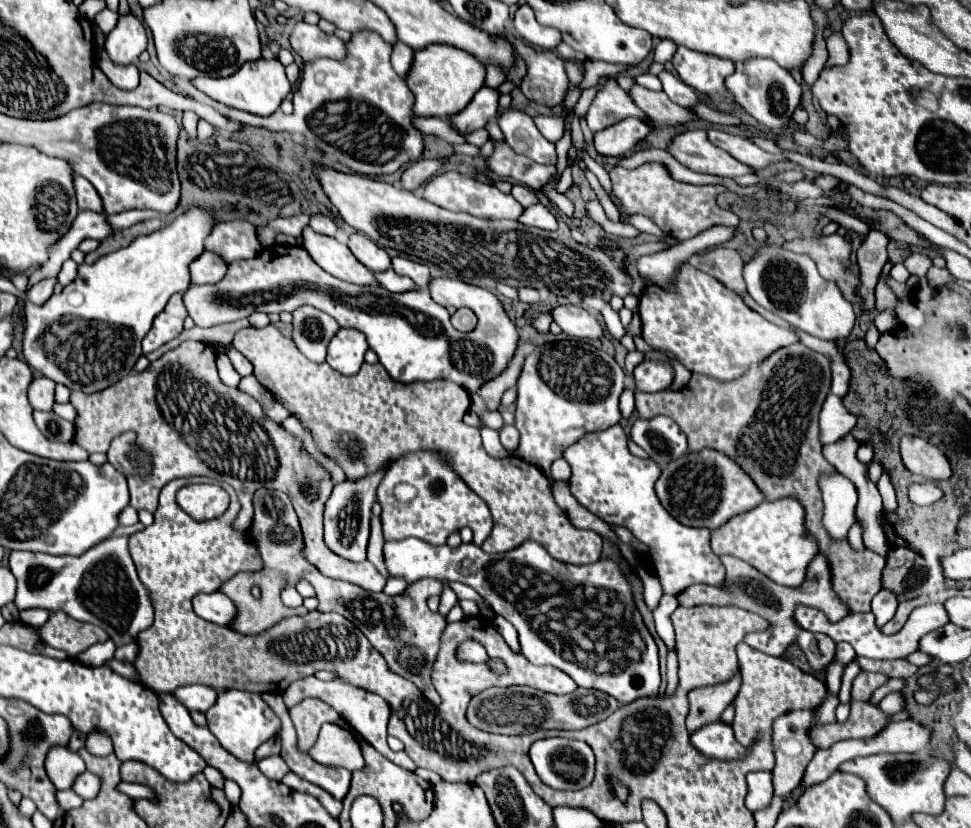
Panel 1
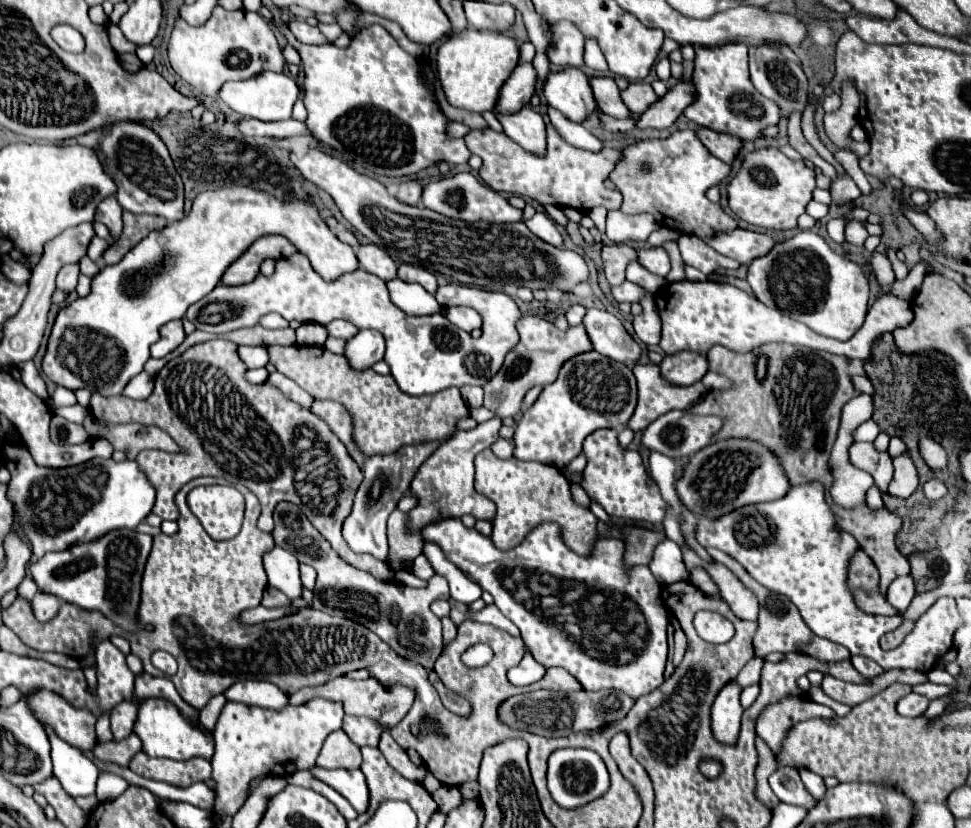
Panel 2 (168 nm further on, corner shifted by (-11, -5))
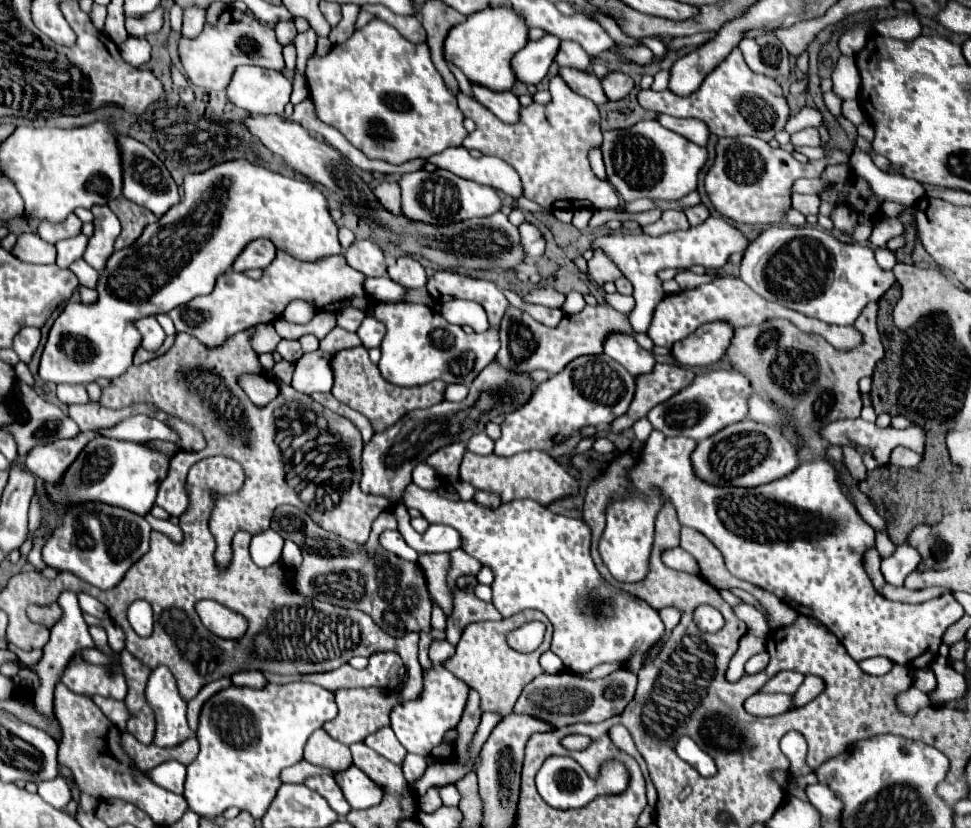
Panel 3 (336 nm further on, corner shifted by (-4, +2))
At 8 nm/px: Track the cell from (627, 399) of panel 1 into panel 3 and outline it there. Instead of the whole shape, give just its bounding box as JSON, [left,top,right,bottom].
[592,437,616,455]

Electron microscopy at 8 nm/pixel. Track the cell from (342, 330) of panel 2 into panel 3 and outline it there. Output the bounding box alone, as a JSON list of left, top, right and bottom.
[338,307,366,331]

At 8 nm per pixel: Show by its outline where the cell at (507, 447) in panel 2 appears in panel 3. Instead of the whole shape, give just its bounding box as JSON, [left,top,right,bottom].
[466,433,494,455]

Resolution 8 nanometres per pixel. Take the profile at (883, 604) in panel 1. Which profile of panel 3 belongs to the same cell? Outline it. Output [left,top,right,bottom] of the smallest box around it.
[882,543,920,585]

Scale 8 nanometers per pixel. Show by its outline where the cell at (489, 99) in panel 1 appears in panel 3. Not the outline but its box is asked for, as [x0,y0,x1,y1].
[512,35,560,85]

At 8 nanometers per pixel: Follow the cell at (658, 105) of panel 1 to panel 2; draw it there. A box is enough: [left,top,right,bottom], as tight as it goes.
[621,82,659,114]

